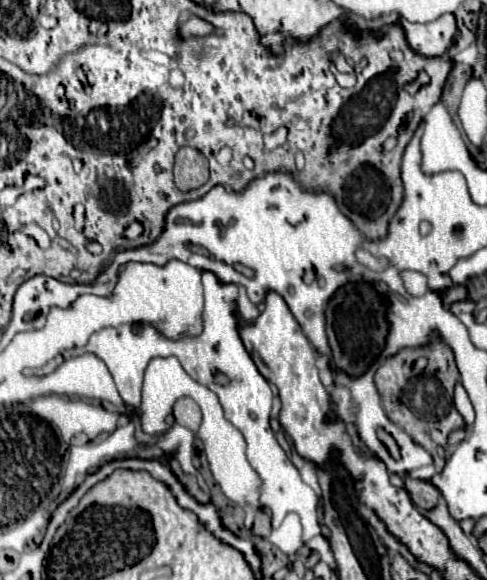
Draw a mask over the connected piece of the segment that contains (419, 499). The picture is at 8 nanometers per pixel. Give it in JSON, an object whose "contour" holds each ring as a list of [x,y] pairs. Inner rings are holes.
{"contour":[[[404,478],[406,482],[406,490],[412,498],[412,502],[422,508],[422,510],[432,510],[440,498],[438,488],[432,482],[424,482],[424,480],[414,480],[414,478]]]}

